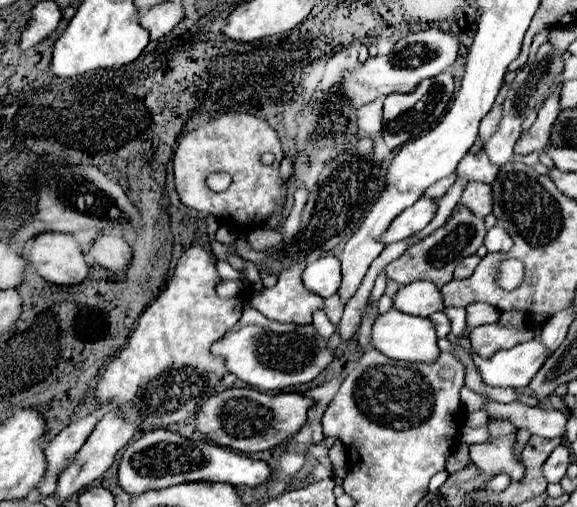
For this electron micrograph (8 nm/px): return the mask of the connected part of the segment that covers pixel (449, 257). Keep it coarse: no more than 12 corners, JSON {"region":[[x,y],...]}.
{"region":[[459,204],[385,268],[401,286],[453,280],[483,244],[483,218]]}

